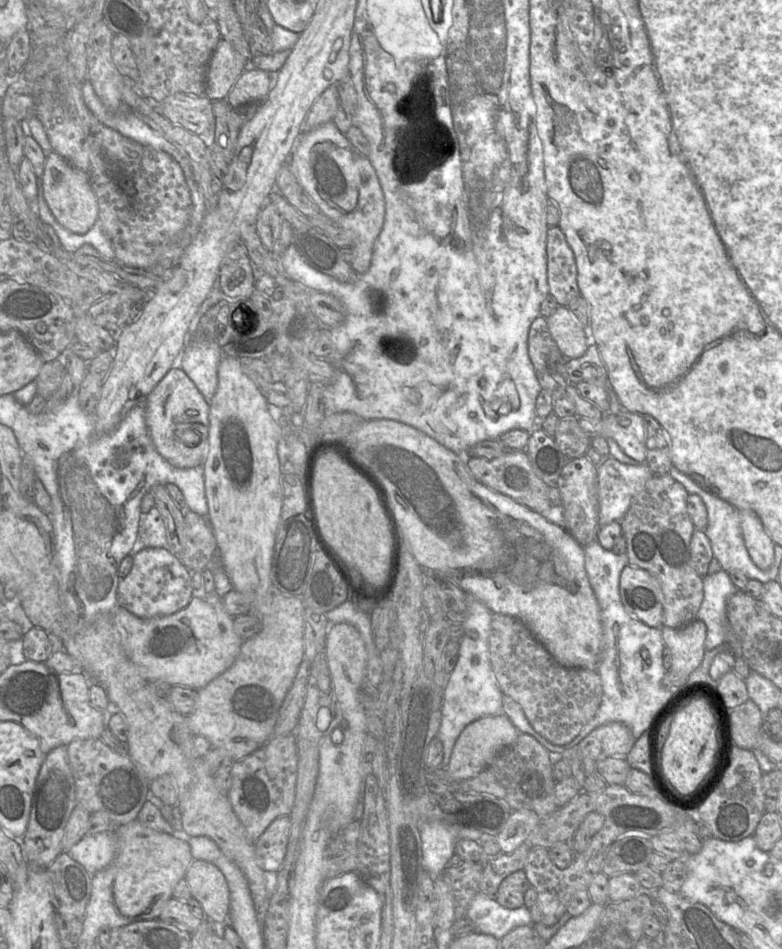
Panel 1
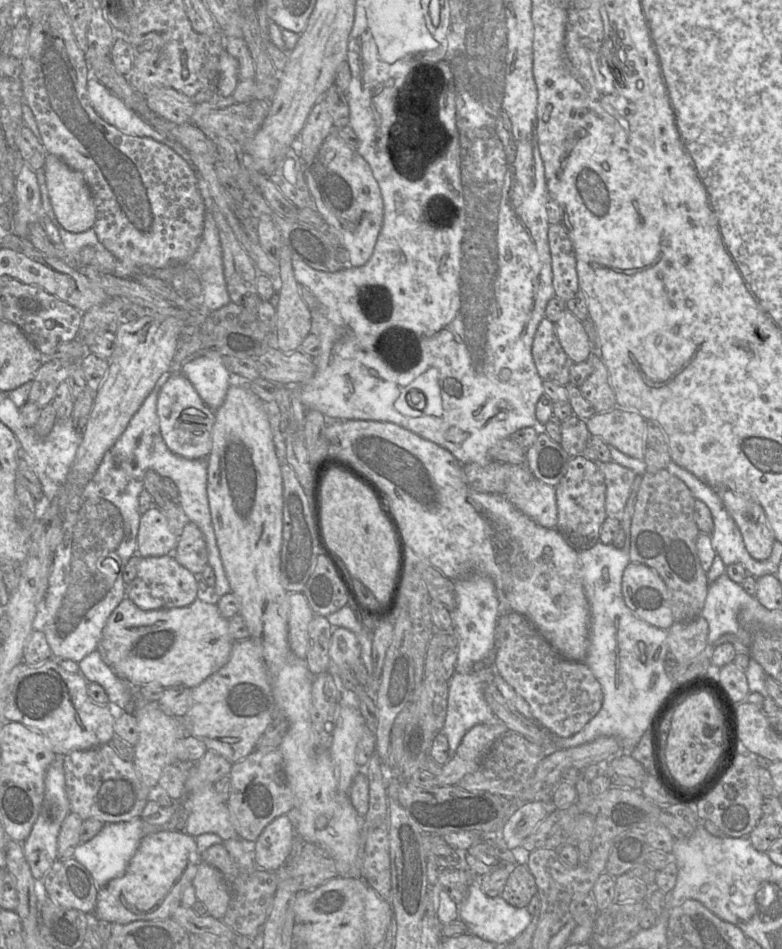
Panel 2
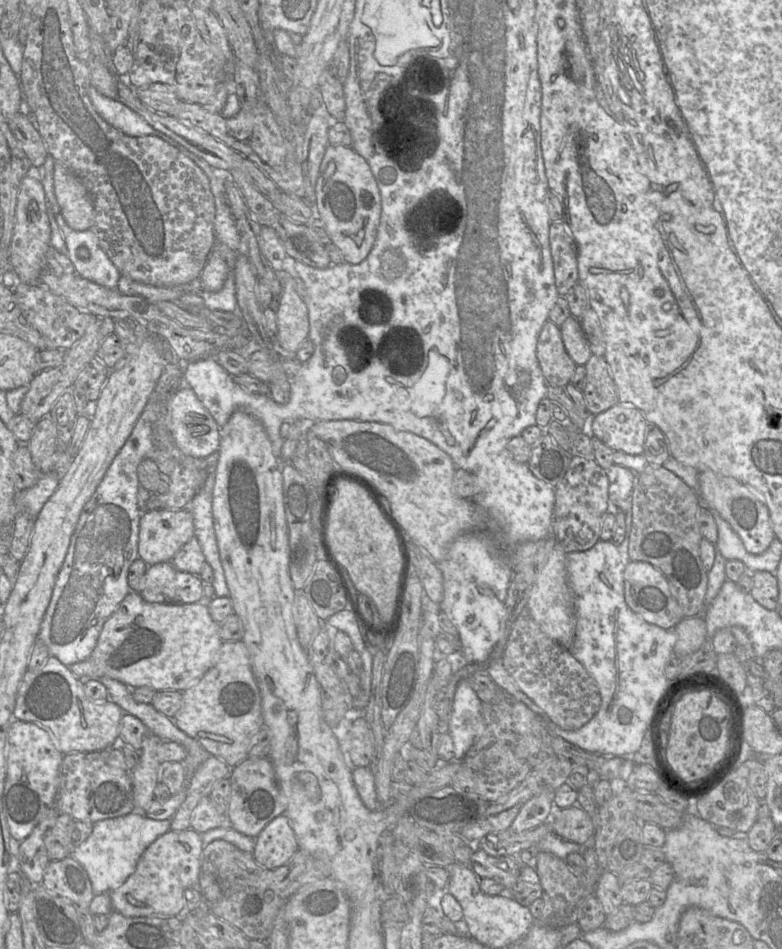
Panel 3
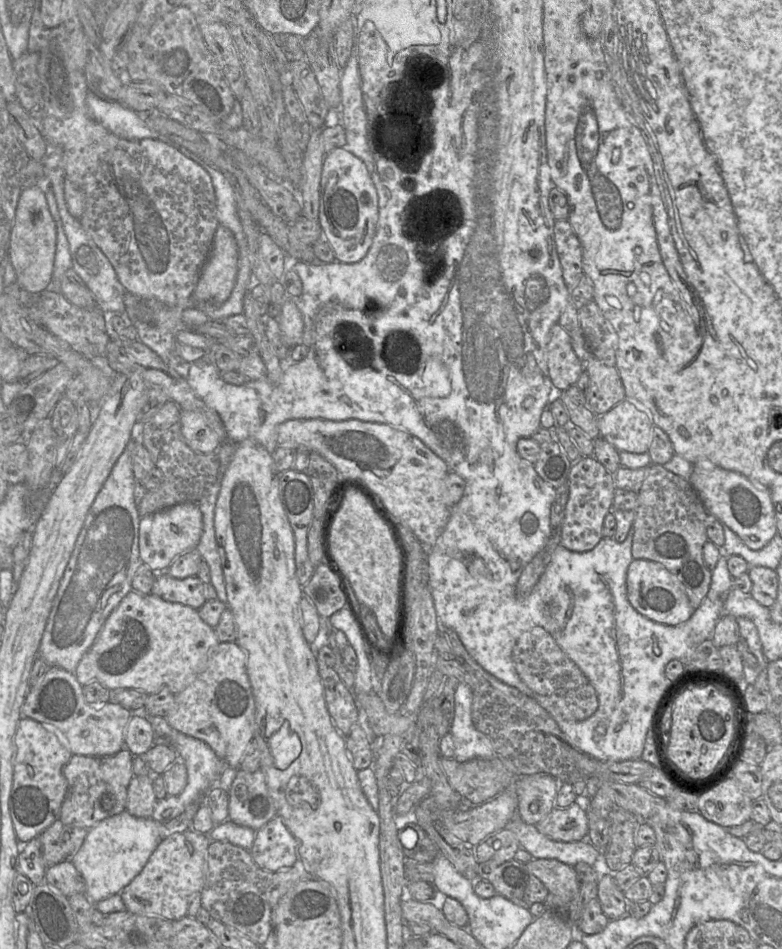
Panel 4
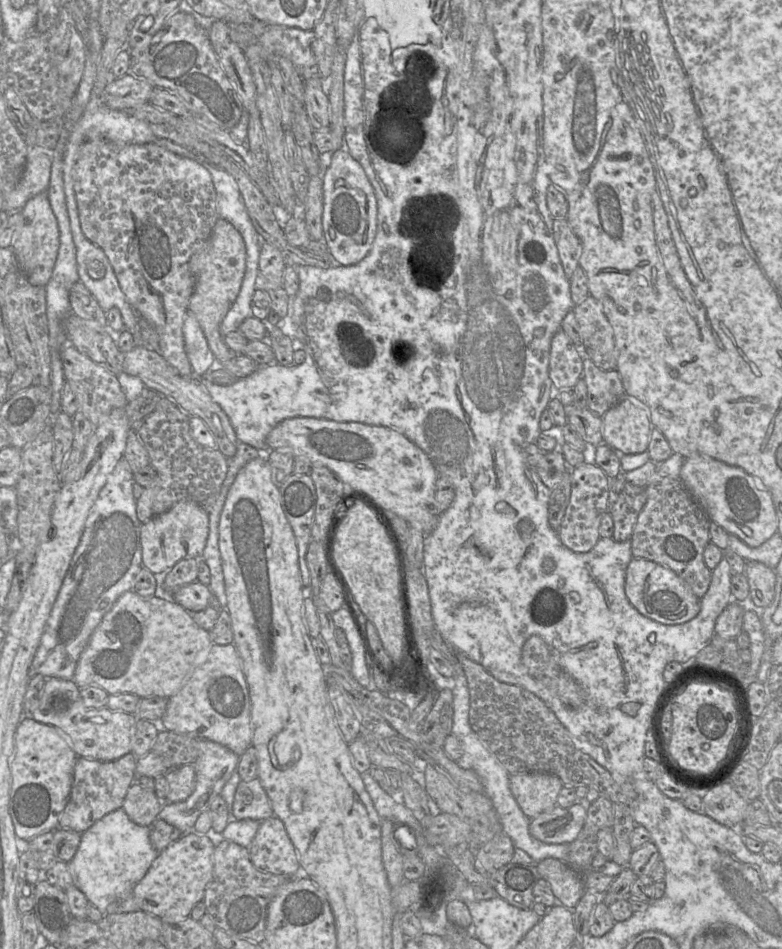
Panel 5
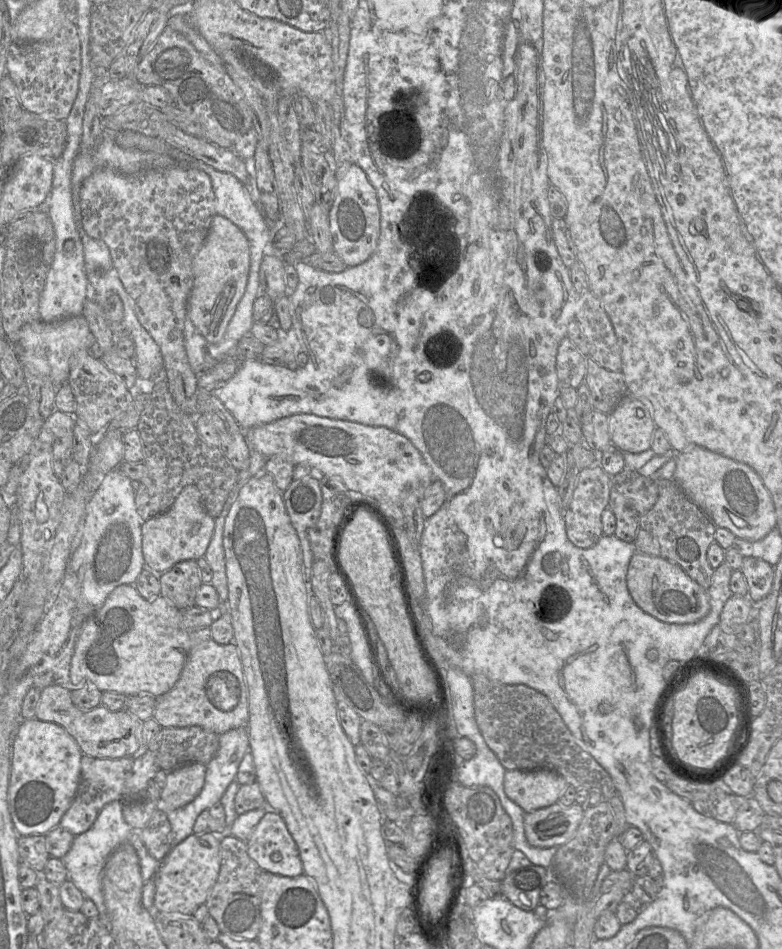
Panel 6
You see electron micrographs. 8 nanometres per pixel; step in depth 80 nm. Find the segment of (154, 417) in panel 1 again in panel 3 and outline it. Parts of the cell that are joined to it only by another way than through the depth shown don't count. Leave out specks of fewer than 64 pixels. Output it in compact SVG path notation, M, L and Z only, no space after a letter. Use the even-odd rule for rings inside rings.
M182 383L169 396L165 403L165 413L172 438L184 454L205 459L218 450L220 428L190 387Z

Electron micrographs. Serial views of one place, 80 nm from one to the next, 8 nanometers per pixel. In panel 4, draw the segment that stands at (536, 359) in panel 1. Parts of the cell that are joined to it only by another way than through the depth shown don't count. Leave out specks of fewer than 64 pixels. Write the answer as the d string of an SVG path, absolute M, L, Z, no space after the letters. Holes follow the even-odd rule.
M558 323L548 333L545 348L549 378L556 392L564 392L574 385L585 364L576 356L569 333Z

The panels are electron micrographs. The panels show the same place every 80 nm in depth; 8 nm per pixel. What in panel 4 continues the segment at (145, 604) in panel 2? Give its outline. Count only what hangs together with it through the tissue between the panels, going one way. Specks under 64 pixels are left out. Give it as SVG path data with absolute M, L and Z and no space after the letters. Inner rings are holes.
M167 572L155 573L151 594L165 601L181 603L197 610L207 601L204 583L197 576L178 579Z

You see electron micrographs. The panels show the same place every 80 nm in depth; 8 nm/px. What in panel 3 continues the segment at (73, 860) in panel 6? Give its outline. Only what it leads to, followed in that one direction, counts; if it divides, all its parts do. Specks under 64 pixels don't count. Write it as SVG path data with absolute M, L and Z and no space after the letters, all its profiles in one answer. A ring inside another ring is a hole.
M143 812L98 821L93 824L91 835L71 853L86 870L95 895L111 893L118 889L134 873L138 860L159 836L170 830L171 819L153 820Z

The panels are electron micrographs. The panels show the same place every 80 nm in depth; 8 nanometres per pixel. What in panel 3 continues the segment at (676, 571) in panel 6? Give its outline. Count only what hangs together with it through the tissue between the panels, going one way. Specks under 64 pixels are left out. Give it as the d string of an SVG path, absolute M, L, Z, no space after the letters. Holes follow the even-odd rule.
M630 560L627 564L624 570L624 596L626 604L633 612L646 622L663 629L674 629L684 618L666 577L648 562Z

